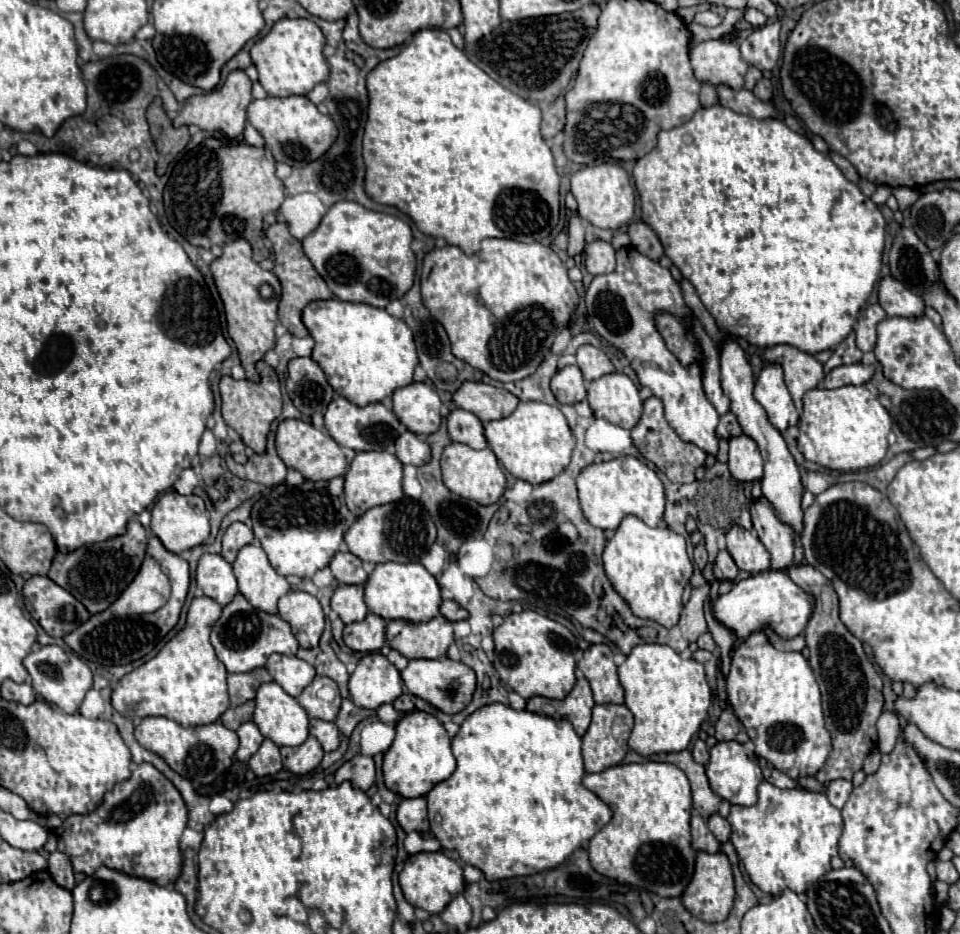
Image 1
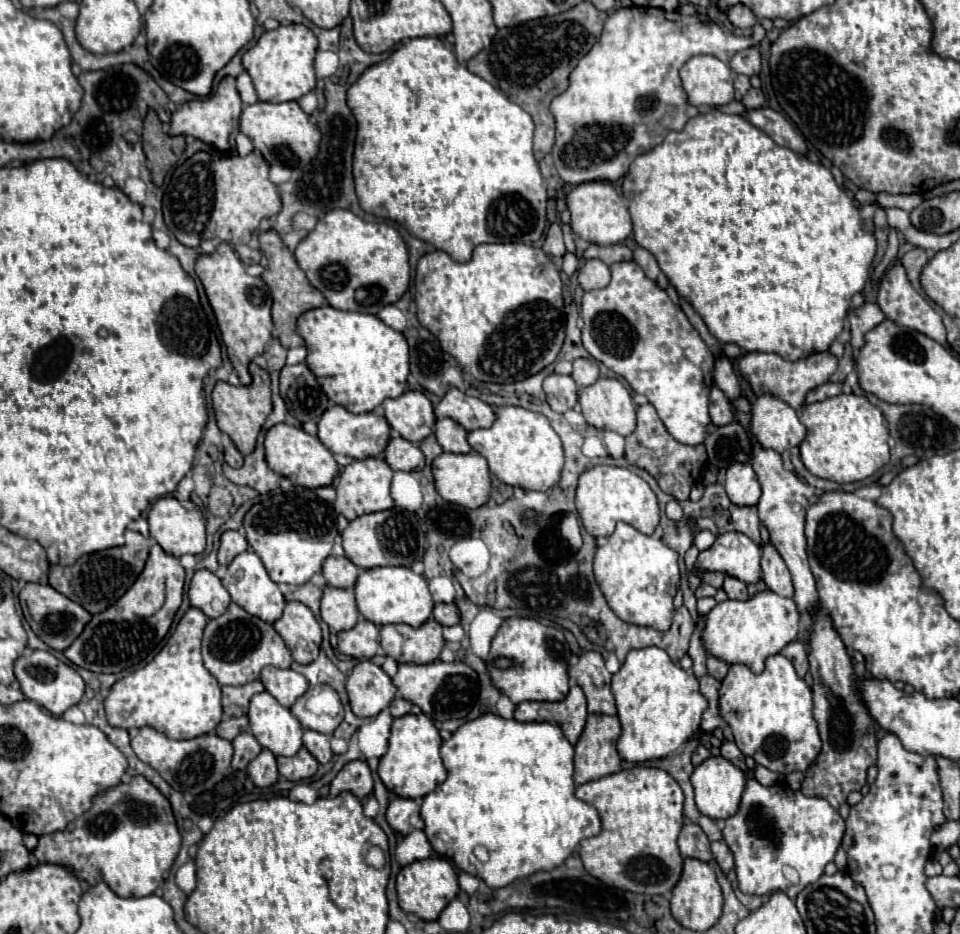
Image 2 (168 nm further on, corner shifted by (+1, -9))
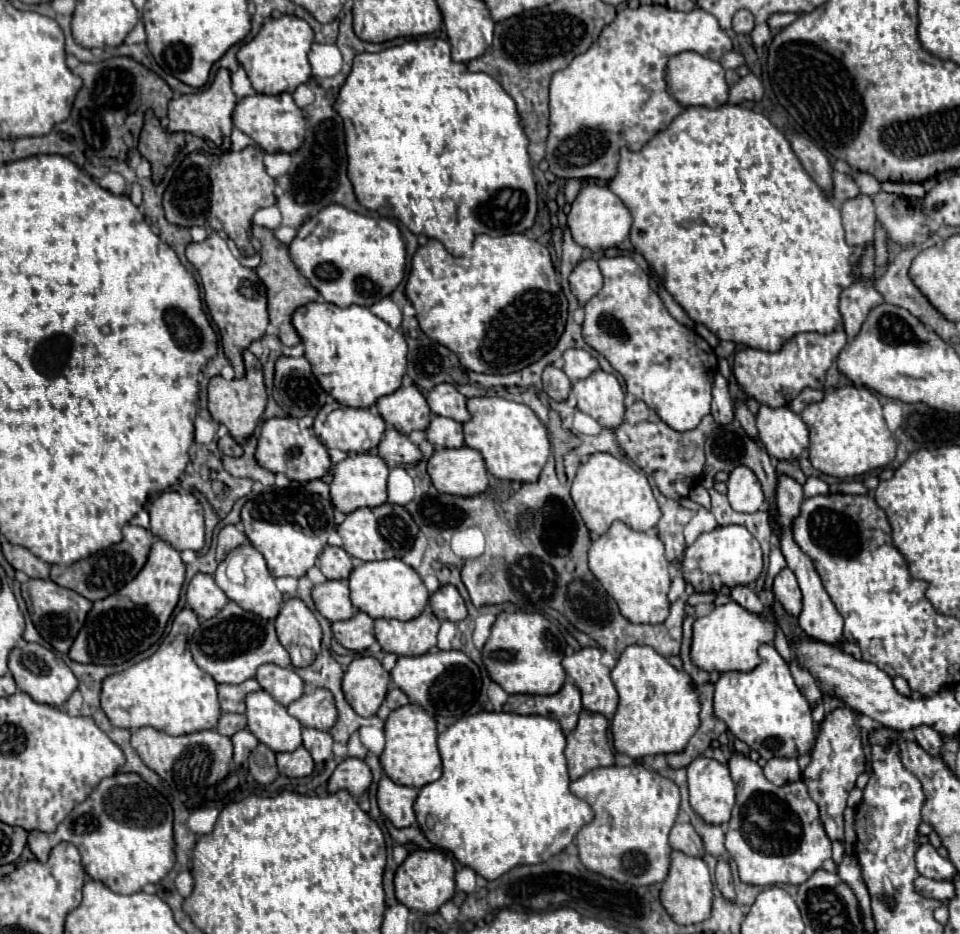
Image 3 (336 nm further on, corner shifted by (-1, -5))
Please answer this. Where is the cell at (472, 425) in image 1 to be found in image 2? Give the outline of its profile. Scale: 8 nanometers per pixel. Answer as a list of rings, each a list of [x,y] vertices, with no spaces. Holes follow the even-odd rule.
[[[438,419],[436,421],[436,439],[448,453],[470,453],[472,447],[468,443],[468,431],[452,421],[452,419]]]

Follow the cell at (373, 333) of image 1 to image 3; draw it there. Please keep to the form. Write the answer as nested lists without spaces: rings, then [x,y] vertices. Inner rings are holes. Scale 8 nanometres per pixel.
[[[306,303],[298,307],[292,315],[292,325],[304,343],[304,357],[312,365],[312,373],[322,385],[322,389],[332,395],[338,403],[348,407],[370,407],[378,397],[394,393],[402,385],[402,375],[406,373],[406,341],[398,329],[392,329],[380,317],[372,315],[370,309],[360,305],[338,307],[332,303]]]

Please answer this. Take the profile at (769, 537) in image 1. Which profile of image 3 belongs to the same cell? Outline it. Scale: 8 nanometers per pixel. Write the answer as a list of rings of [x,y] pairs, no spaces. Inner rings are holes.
[[[786,567],[774,579],[774,597],[782,603],[786,613],[798,617],[802,611],[802,593],[796,581],[796,575]]]

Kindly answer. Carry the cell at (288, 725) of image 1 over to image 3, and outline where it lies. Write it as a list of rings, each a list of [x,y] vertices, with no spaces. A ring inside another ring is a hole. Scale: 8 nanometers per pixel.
[[[250,693],[246,697],[246,717],[254,737],[272,751],[294,751],[302,745],[302,725],[270,693]]]

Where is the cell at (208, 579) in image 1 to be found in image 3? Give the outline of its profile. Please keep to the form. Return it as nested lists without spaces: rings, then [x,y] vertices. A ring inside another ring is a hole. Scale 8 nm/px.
[[[198,573],[186,589],[186,601],[190,609],[198,615],[198,619],[210,619],[214,617],[214,613],[220,613],[224,609],[228,597],[210,575]]]

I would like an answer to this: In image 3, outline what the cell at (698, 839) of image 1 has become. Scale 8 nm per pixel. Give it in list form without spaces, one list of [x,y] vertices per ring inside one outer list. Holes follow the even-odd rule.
[[[676,823],[670,831],[668,843],[672,849],[682,851],[686,855],[694,855],[694,857],[702,855],[702,849],[704,849],[700,837],[696,835],[696,831],[690,823]]]

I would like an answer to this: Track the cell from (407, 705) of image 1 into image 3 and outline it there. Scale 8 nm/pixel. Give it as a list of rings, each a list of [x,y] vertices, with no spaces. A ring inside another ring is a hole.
[[[392,687],[392,689],[388,691],[388,695],[386,695],[386,705],[388,705],[390,709],[398,709],[398,707],[402,707],[402,705],[406,705],[406,703],[408,703],[408,697],[406,697],[406,693],[402,693],[402,689]]]

